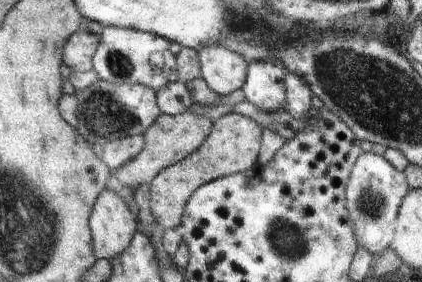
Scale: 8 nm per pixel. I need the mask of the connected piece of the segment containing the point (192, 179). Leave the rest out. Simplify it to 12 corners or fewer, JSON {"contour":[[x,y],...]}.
{"contour":[[230,112],[150,183],[154,223],[180,228],[199,187],[251,169],[262,125]]}

